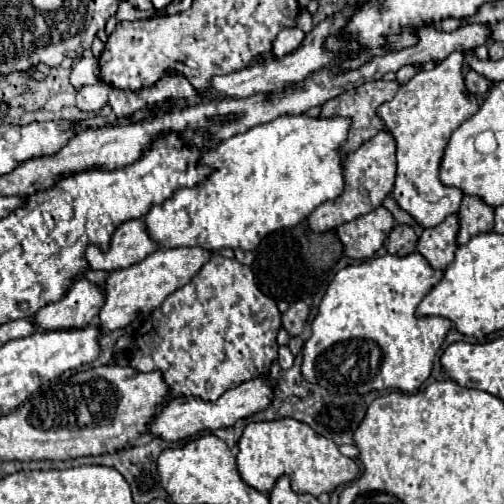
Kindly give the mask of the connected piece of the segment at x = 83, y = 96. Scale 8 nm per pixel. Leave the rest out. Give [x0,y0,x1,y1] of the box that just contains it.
[77,84,107,112]

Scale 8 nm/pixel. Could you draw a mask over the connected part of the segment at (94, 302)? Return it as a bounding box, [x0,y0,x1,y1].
[35,280,103,330]

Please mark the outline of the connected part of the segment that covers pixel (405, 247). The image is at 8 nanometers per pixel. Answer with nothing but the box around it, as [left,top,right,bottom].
[387,224,417,256]

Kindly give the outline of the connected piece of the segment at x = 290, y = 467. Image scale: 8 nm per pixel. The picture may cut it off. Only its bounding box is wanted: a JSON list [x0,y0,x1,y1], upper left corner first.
[237,418,359,496]

